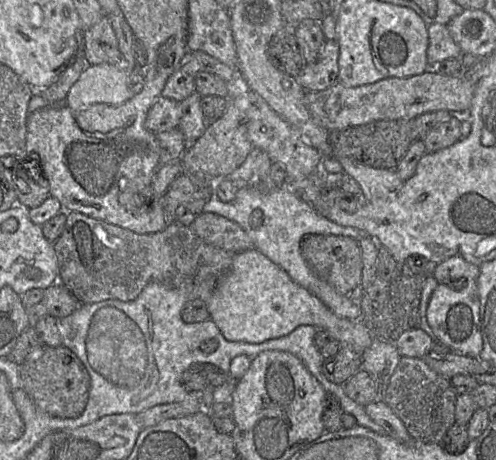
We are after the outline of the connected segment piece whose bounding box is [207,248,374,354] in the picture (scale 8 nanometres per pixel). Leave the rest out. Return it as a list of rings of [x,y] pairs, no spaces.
[[[251,248],[235,254],[230,268],[207,298],[209,318],[223,337],[232,342],[262,343],[291,333],[302,325],[327,331],[332,339],[362,354],[374,337],[360,320],[337,316],[307,289],[293,281],[280,266]]]

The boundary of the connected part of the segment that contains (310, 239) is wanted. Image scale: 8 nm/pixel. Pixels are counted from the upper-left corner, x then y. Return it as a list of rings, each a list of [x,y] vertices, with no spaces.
[[[305,234],[300,252],[310,269],[341,295],[349,295],[362,280],[362,252],[359,241],[337,235]]]

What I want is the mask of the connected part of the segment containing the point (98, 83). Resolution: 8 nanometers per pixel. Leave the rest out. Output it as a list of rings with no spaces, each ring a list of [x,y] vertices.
[[[122,64],[89,65],[70,88],[65,105],[78,110],[97,103],[121,105],[132,96],[128,87],[128,70]]]

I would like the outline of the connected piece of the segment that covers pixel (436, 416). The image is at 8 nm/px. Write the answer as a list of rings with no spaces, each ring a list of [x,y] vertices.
[[[401,357],[390,378],[384,402],[401,419],[414,441],[438,444],[456,422],[457,396],[450,379],[431,369],[422,358]]]

